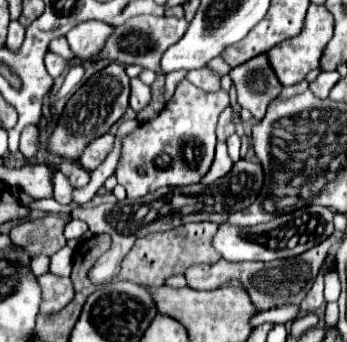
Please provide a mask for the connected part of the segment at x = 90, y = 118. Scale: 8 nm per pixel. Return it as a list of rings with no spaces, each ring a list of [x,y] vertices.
[[[110,63],[102,71],[94,73],[66,103],[62,115],[58,117],[58,123],[52,129],[52,135],[48,139],[48,151],[52,155],[68,157],[78,161],[84,147],[98,139],[100,135],[108,133],[108,129],[124,115],[128,107],[128,95],[130,95],[130,79],[120,63]]]

